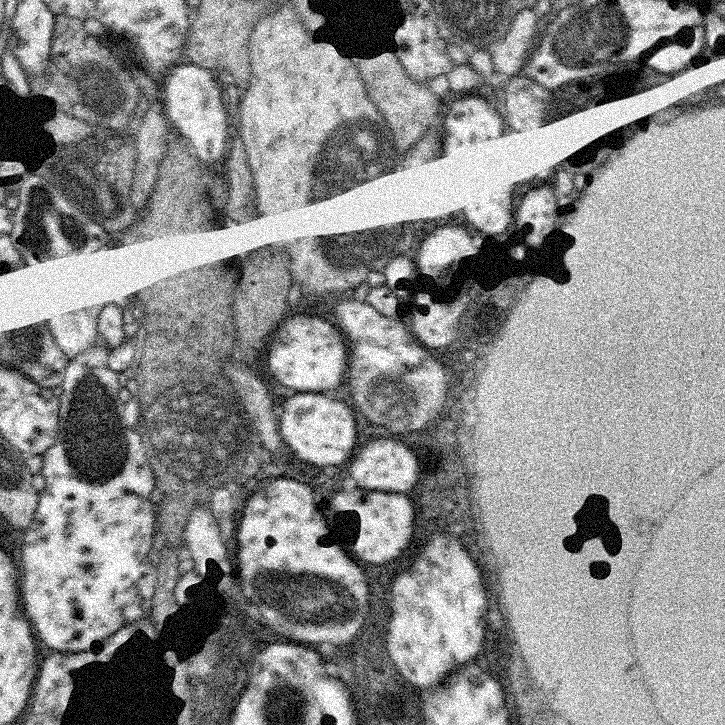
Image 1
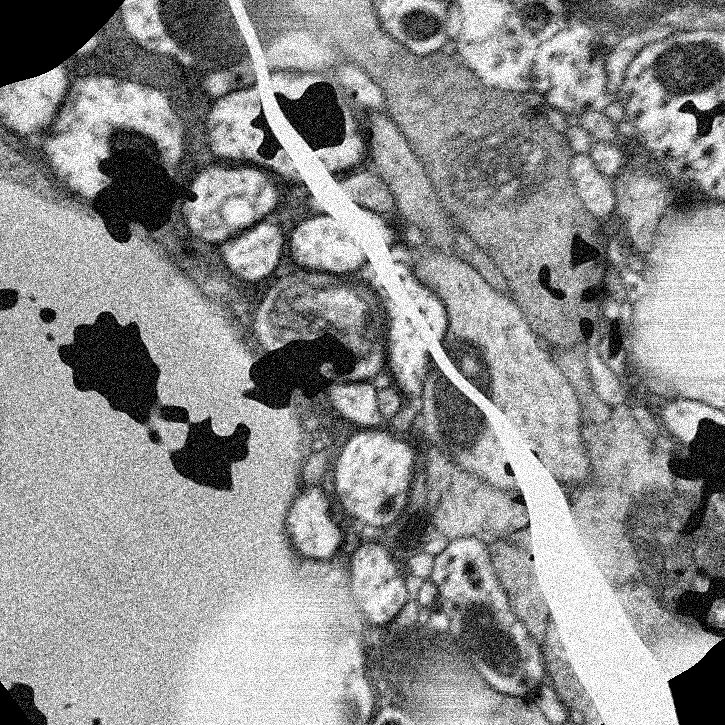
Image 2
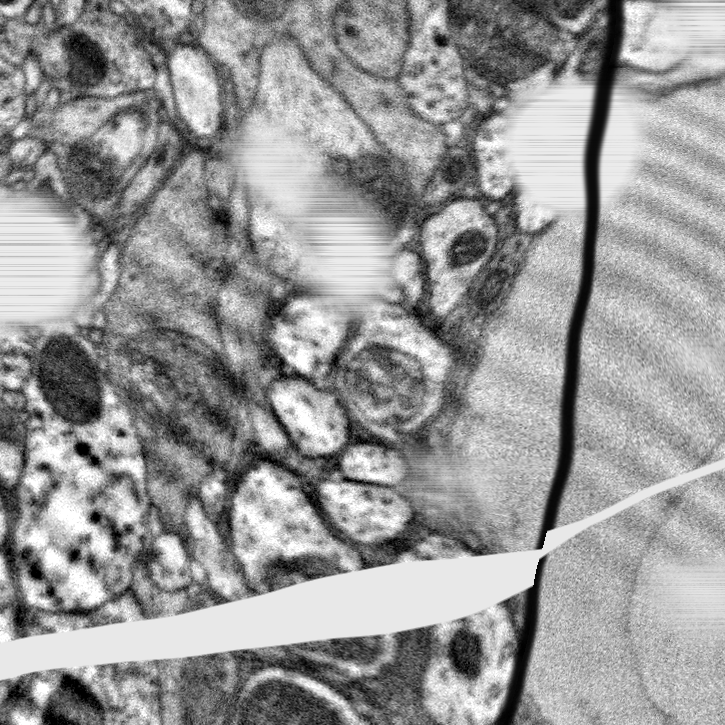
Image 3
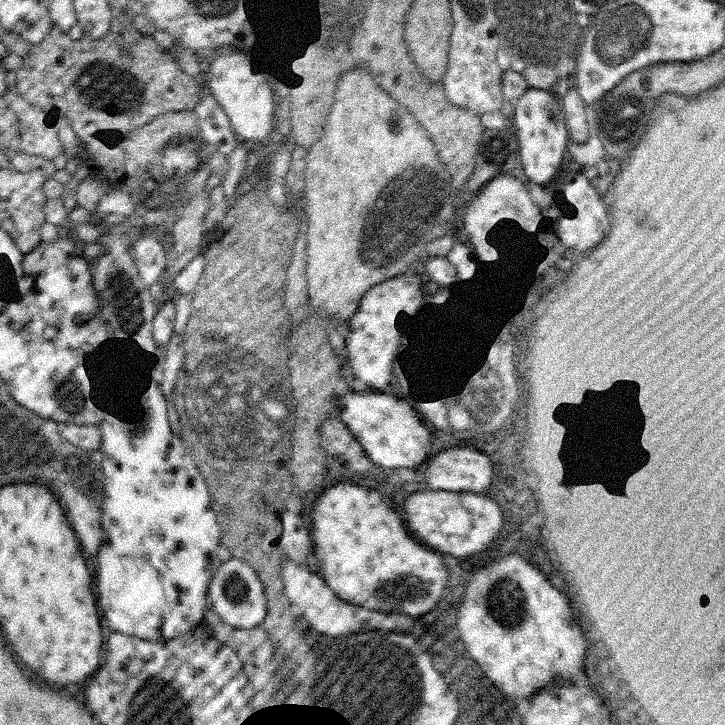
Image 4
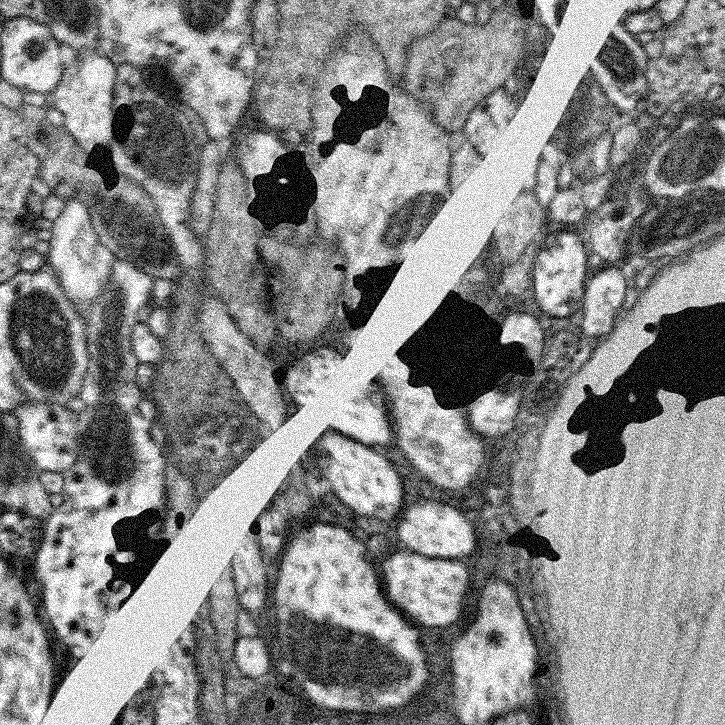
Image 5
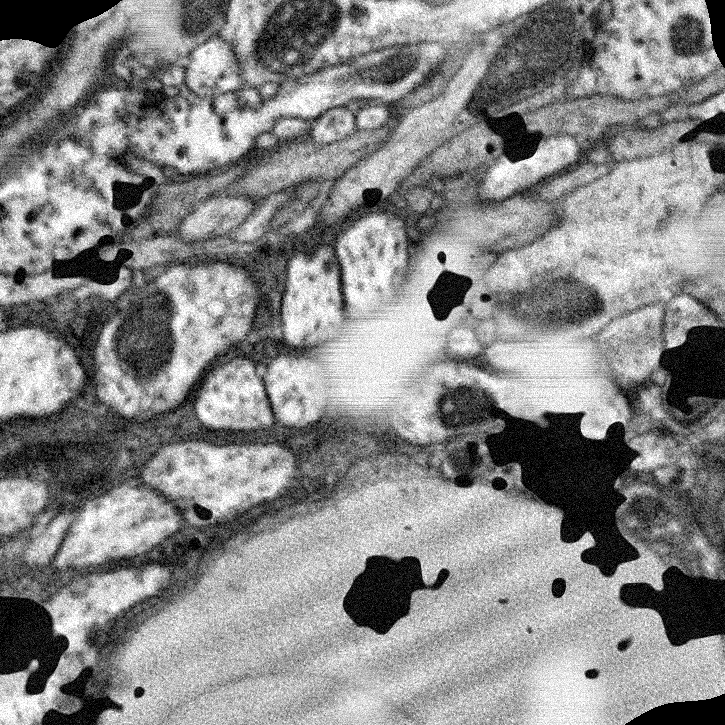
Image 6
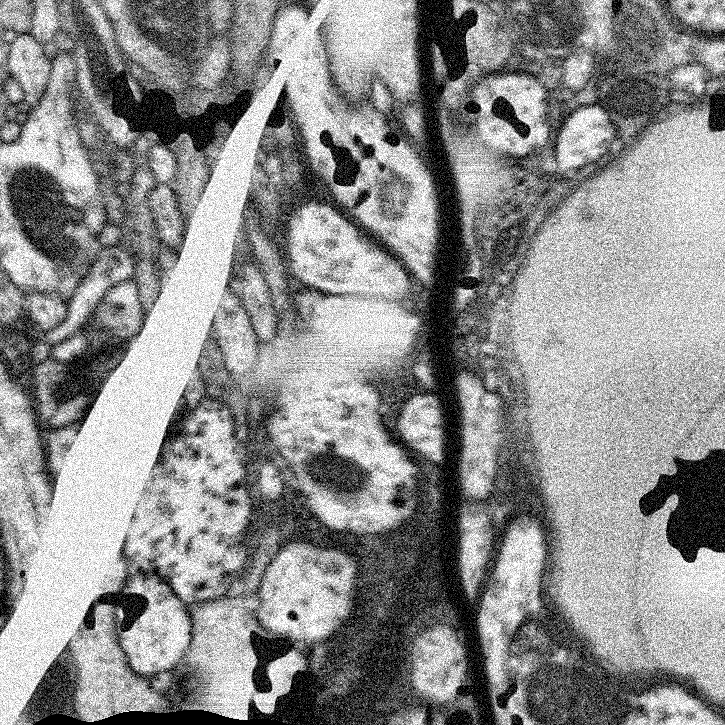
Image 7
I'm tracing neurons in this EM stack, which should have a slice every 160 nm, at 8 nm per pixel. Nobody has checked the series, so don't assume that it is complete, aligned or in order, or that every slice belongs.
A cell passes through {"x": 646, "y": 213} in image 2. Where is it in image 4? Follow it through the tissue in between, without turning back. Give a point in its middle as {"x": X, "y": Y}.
{"x": 188, "y": 230}

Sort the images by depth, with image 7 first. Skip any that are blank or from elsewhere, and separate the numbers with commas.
7, 6, 5, 1, 3, 4, 2

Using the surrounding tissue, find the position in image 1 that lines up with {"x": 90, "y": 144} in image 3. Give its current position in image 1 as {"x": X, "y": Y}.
{"x": 73, "y": 157}

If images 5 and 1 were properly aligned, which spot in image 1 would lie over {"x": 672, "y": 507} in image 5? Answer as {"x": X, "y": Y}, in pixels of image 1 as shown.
{"x": 626, "y": 442}

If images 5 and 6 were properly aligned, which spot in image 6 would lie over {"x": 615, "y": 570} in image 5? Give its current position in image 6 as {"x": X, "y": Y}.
{"x": 321, "y": 582}

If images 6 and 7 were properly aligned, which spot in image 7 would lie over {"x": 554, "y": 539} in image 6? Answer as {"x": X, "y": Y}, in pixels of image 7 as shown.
{"x": 611, "y": 190}

